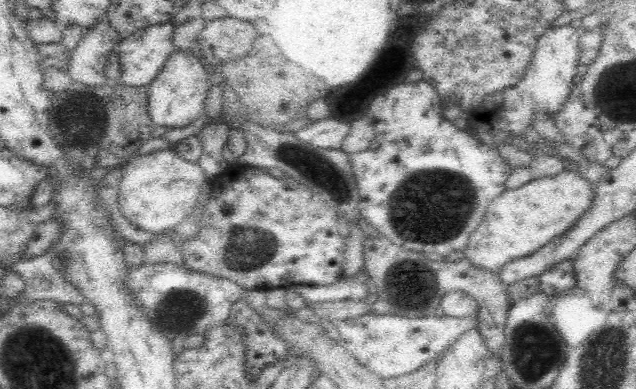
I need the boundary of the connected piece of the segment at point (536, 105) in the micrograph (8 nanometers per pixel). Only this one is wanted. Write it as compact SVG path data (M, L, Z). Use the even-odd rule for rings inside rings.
M581 24L550 27L538 39L532 60L514 86L488 94L472 110L465 121L474 137L489 147L500 143L520 143L536 147L532 128L538 113L553 119L566 102L582 73L579 64Z

